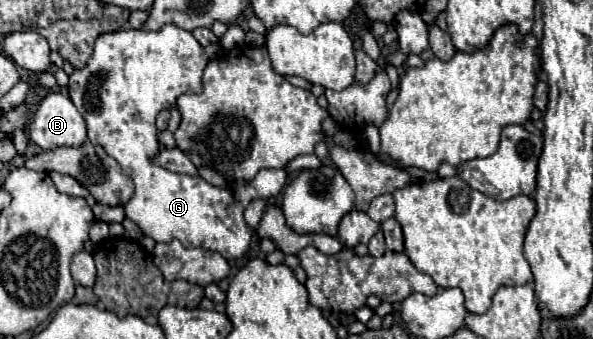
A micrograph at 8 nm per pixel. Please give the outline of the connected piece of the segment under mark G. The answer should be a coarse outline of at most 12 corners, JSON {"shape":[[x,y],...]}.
{"shape":[[109,32],[69,76],[89,140],[131,176],[127,218],[155,242],[245,254],[245,186],[153,164],[157,114],[201,94],[193,34]]}

